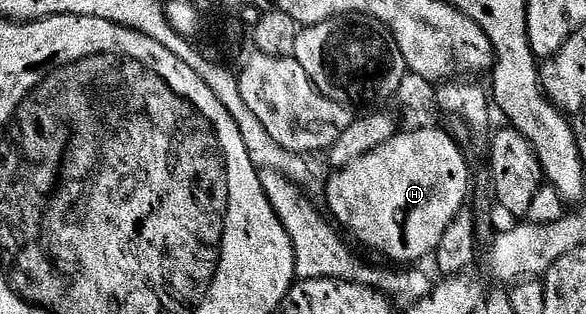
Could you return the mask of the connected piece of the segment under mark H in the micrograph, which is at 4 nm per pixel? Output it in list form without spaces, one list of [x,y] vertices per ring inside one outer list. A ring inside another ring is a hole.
[[[438,128],[427,131],[404,131],[399,132],[391,140],[387,140],[387,144],[383,144],[379,148],[375,148],[371,152],[367,152],[367,156],[359,156],[359,160],[355,160],[351,164],[340,167],[326,181],[323,186],[323,198],[329,201],[328,213],[335,219],[338,227],[350,230],[359,241],[365,246],[370,246],[373,250],[378,250],[381,254],[386,254],[390,258],[388,261],[393,264],[417,264],[420,258],[427,259],[437,249],[440,238],[443,236],[447,226],[451,220],[455,218],[462,206],[466,205],[467,199],[471,194],[471,186],[469,190],[469,166],[465,163],[465,158],[461,155],[461,150],[457,147],[457,142],[449,134],[444,134],[444,129]]]

